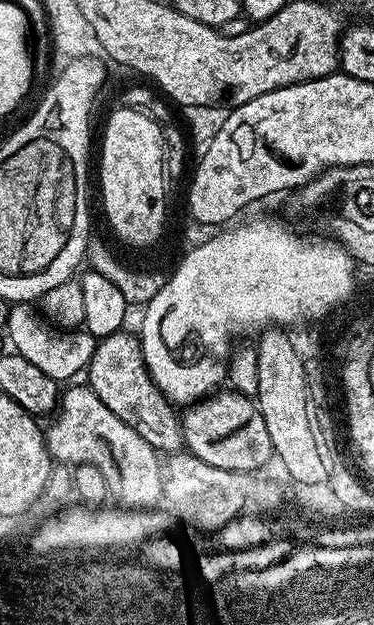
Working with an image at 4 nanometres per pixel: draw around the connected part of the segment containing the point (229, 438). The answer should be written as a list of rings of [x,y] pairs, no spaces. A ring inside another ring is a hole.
[[[224,389],[193,402],[180,417],[180,427],[187,452],[210,463],[210,467],[231,473],[255,473],[273,460],[270,431],[266,431],[259,405],[236,390]]]

